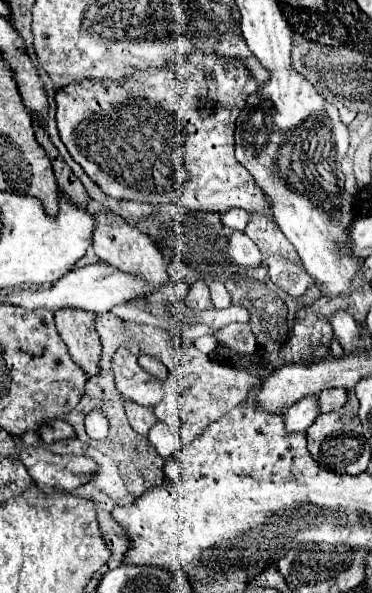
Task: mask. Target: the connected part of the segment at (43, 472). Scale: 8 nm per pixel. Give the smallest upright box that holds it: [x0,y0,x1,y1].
[20,446,98,492]

